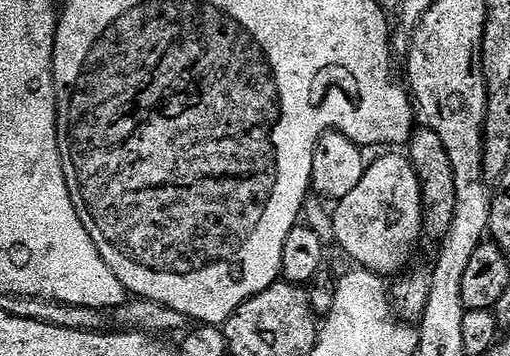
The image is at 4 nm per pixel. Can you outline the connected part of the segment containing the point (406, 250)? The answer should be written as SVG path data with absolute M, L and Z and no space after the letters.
M396 151L389 153L392 153L389 157L380 157L365 168L361 182L345 198L335 202L332 213L335 244L341 245L361 270L376 273L383 279L405 272L403 269L416 249L416 240L422 237L418 177L407 156L399 157Z

